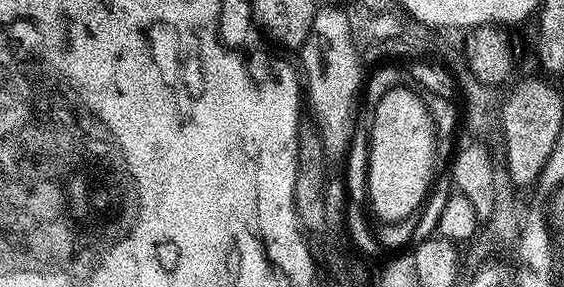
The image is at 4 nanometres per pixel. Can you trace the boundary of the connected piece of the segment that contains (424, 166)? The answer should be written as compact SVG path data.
M406 87L385 93L373 117L370 149L375 153L373 191L366 194L367 199L375 195L375 201L369 205L370 210L384 224L414 216L432 190L436 174L435 122L431 120L429 109L423 104L418 90Z

